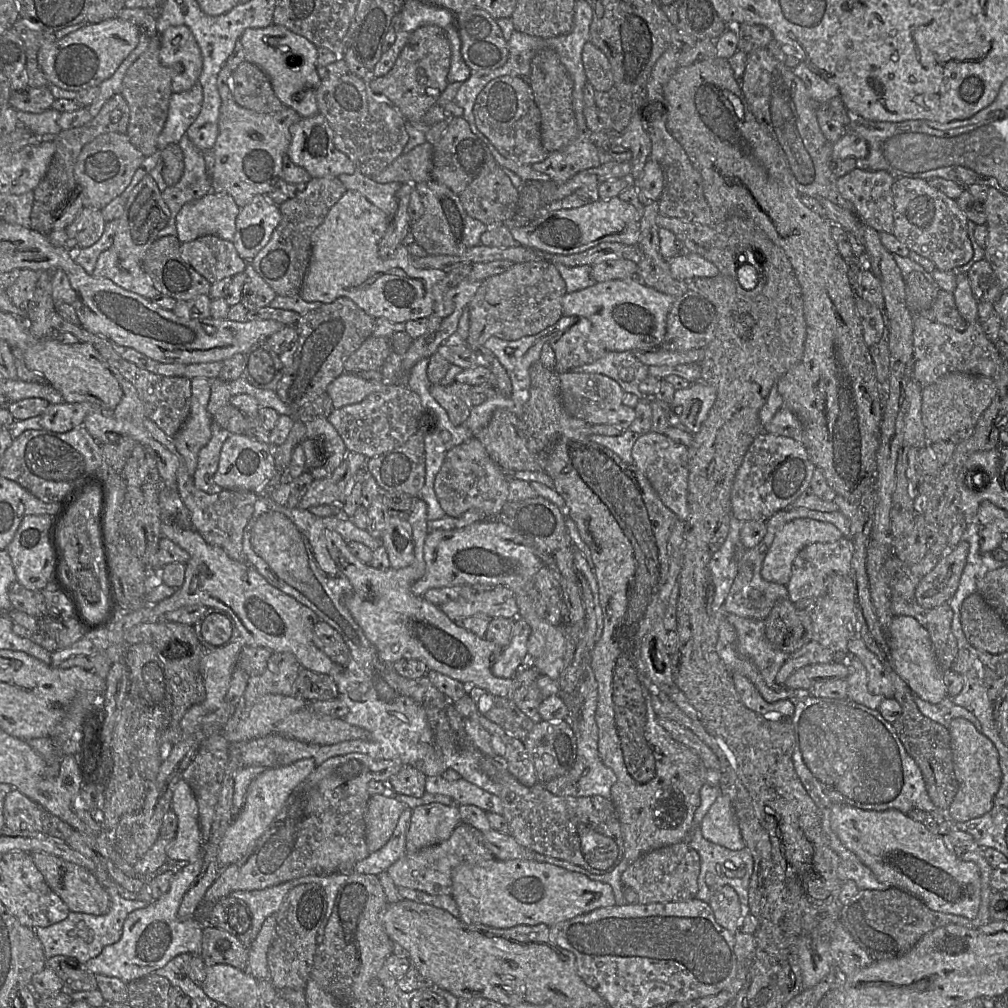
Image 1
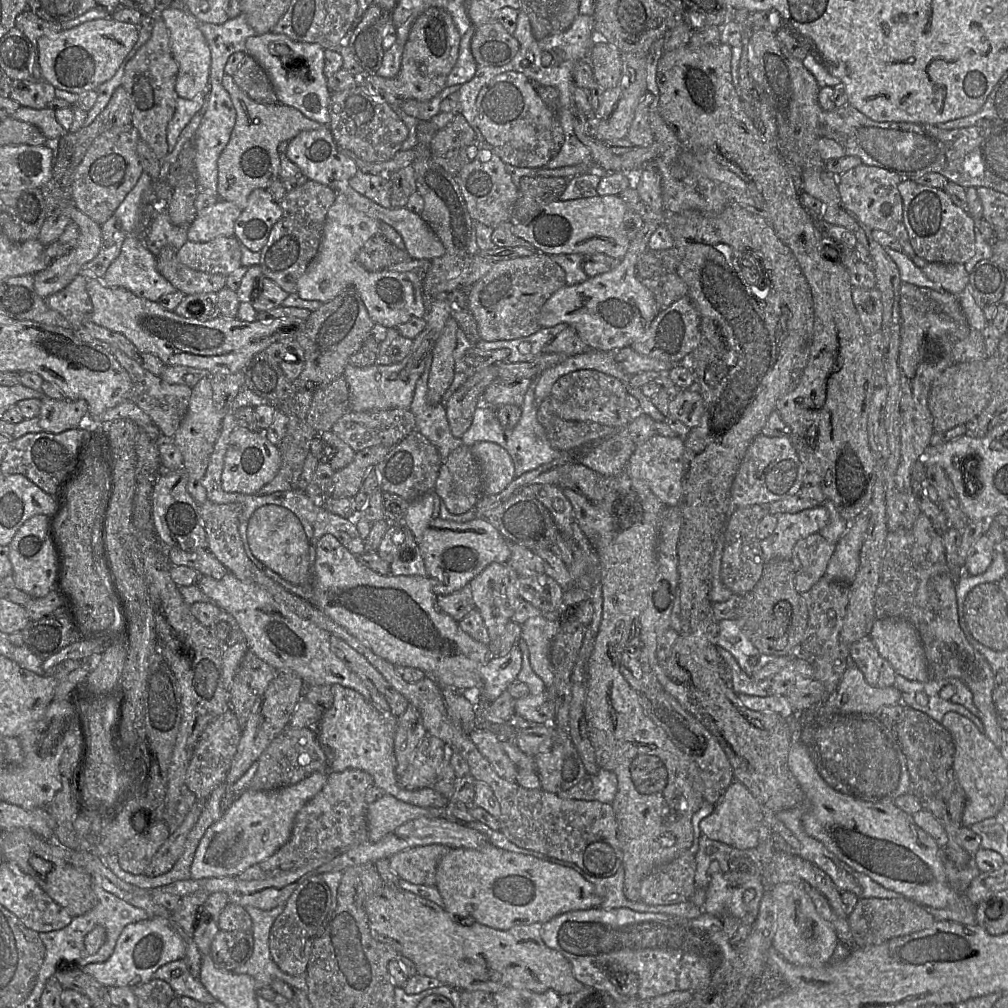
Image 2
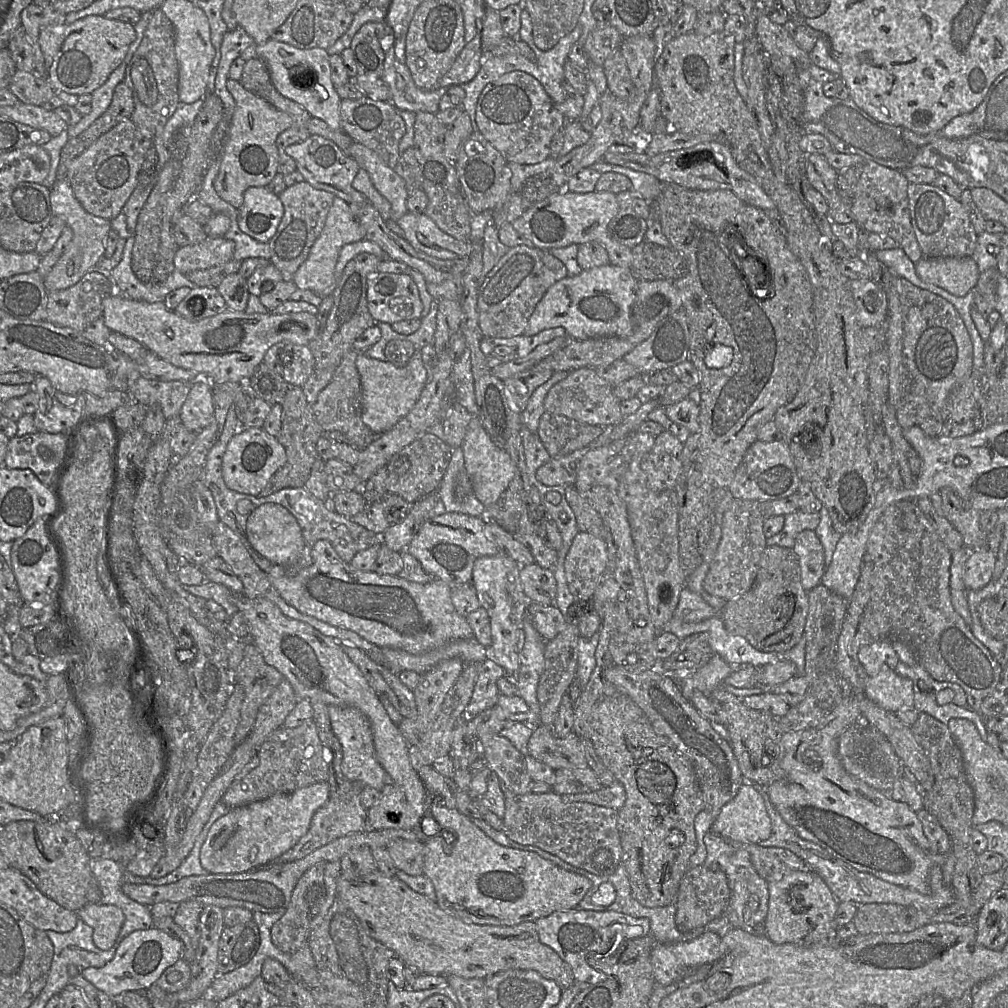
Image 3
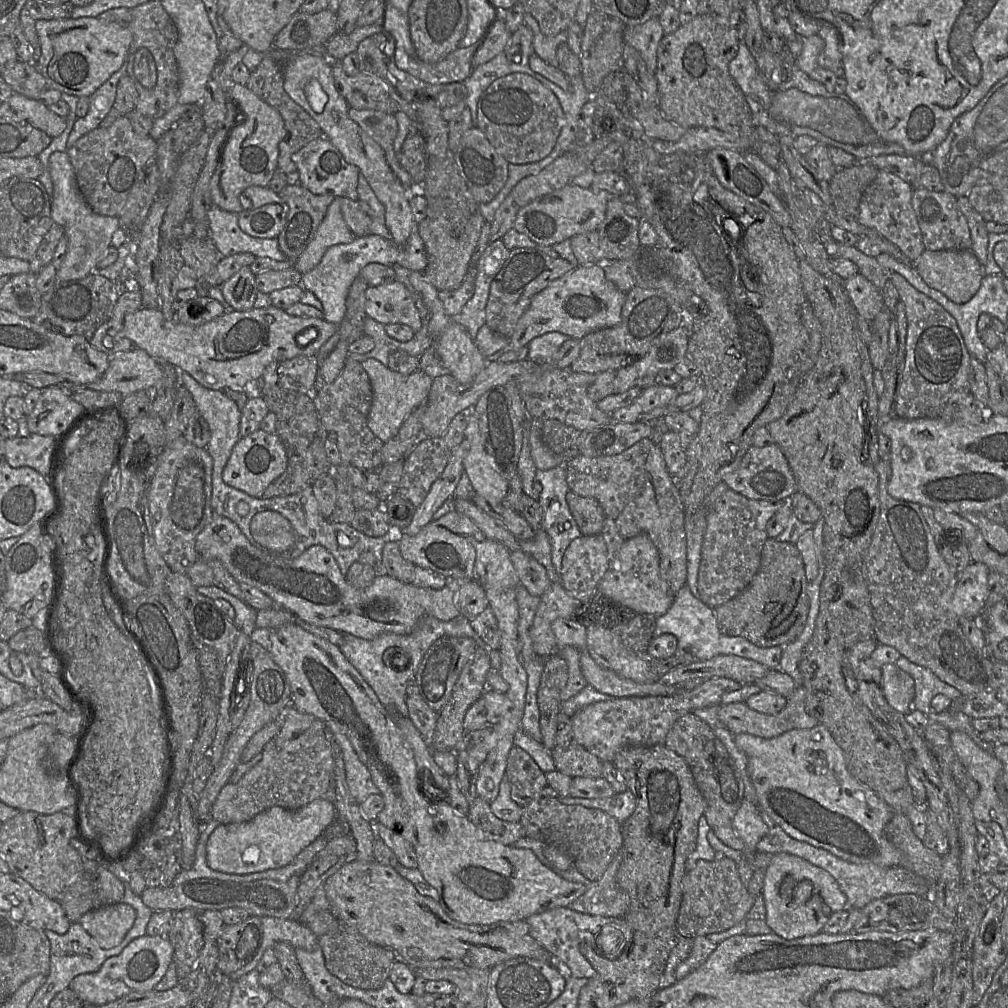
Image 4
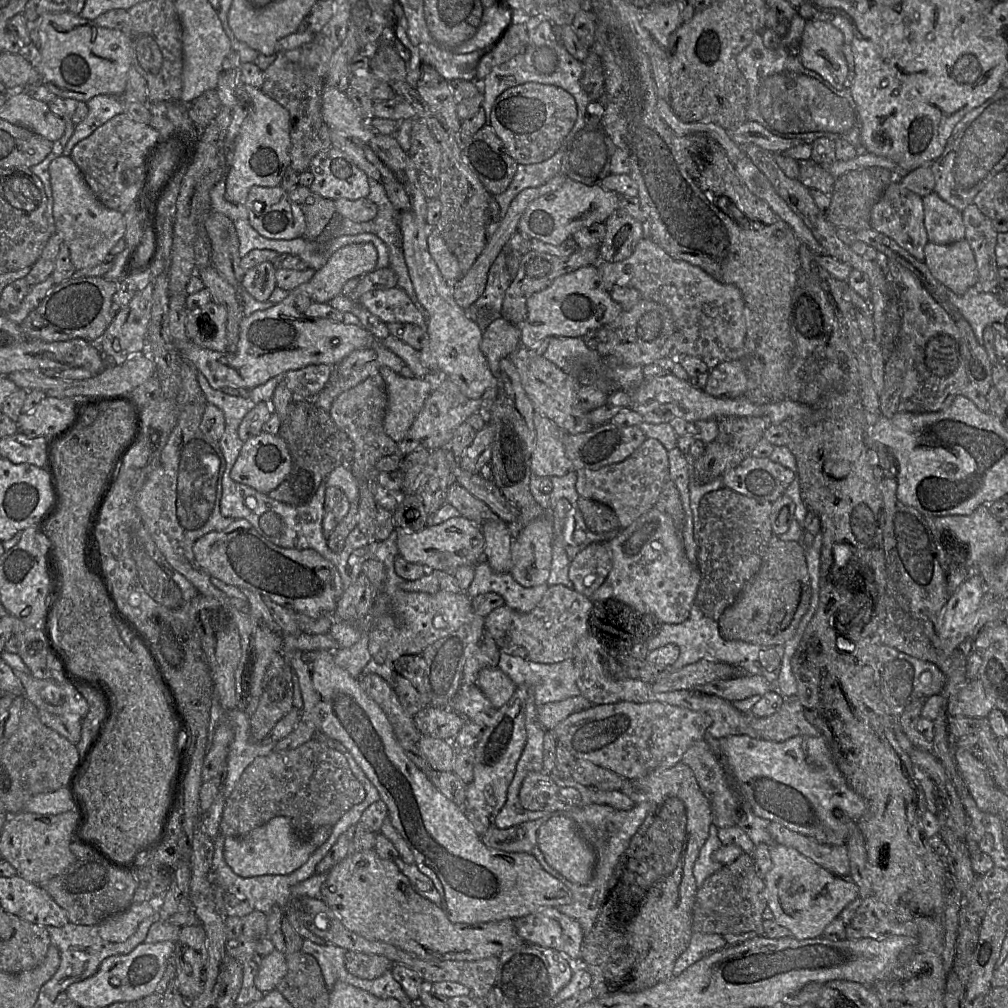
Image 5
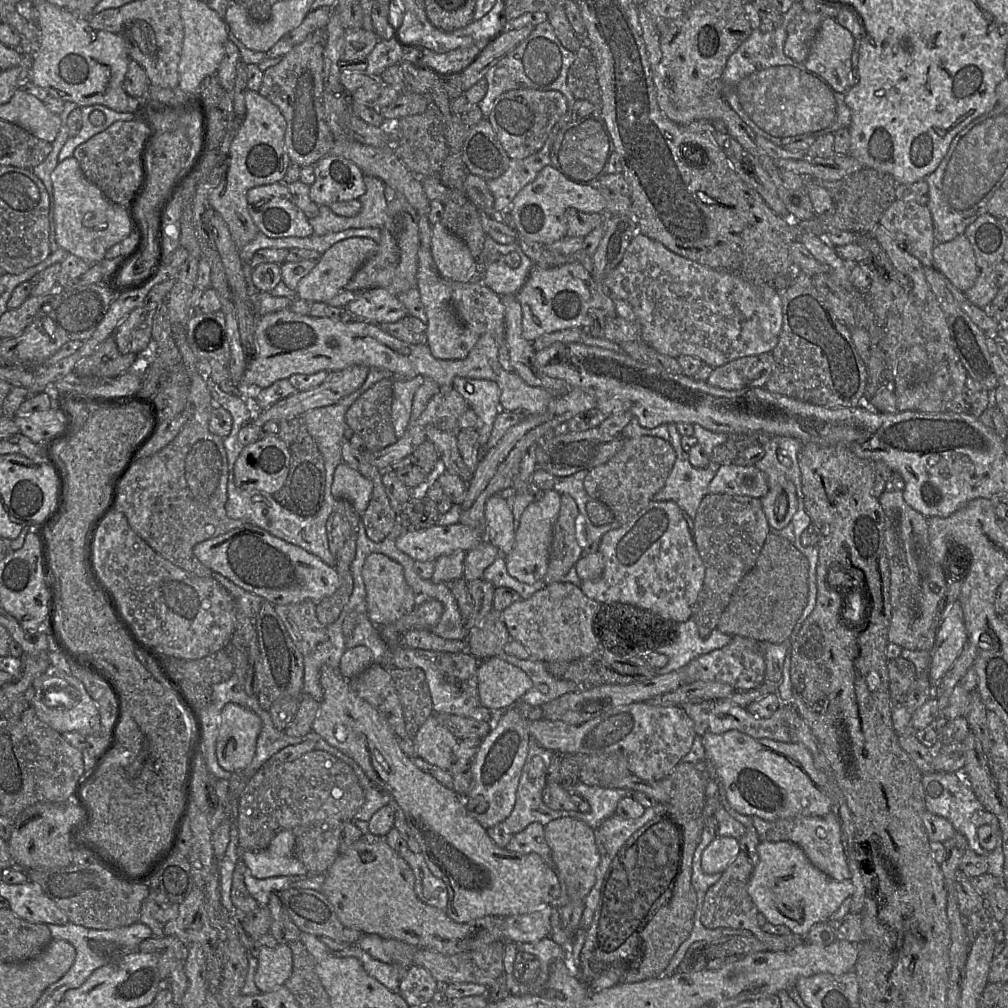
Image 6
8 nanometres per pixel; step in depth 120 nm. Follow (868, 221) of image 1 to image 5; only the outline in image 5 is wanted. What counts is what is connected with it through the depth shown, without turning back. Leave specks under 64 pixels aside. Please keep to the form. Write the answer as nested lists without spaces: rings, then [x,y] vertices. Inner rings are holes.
[[[893,180],[873,206],[870,228],[894,240],[901,248],[919,261],[924,260],[924,247],[928,242],[924,226],[922,198],[905,188],[900,181]]]

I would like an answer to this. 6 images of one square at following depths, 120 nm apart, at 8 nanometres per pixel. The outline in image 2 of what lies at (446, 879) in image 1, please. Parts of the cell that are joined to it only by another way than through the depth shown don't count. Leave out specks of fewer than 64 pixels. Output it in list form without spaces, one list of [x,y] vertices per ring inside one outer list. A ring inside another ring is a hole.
[[[440,844],[411,847],[391,856],[390,868],[400,879],[412,884],[435,886],[438,863],[449,850]]]

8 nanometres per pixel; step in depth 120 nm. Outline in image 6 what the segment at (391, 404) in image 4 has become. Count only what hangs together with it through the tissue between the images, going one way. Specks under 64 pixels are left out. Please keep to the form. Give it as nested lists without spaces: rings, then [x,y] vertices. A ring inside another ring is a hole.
[[[415,376],[407,381],[393,381],[391,420],[396,437],[402,438],[411,423],[414,396],[425,377]]]

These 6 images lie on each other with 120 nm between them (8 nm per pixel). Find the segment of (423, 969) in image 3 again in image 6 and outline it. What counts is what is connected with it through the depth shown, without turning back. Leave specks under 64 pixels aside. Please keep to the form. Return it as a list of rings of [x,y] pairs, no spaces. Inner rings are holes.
[[[360,838],[344,853],[339,853],[327,869],[321,893],[347,928],[384,939],[395,939],[416,949],[451,956],[504,941],[503,918],[486,916],[467,923],[456,923],[446,911],[422,902],[414,886],[415,876],[411,867],[385,839],[365,842]]]

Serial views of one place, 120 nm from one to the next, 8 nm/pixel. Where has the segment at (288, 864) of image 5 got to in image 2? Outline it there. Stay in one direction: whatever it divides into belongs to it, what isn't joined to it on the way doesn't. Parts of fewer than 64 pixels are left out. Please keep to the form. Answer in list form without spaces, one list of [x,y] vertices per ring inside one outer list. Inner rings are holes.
[[[315,772],[296,784],[268,791],[243,790],[199,841],[190,879],[237,876],[273,855],[289,840],[297,813],[322,790],[327,774]]]

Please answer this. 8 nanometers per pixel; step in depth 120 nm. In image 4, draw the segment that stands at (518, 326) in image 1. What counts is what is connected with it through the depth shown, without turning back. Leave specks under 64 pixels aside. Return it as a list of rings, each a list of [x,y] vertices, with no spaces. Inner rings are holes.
[[[515,248],[510,250],[502,268],[490,284],[485,324],[495,333],[506,338],[511,337],[519,318],[534,296],[573,268],[574,266],[569,261],[561,257],[550,257],[538,249]]]

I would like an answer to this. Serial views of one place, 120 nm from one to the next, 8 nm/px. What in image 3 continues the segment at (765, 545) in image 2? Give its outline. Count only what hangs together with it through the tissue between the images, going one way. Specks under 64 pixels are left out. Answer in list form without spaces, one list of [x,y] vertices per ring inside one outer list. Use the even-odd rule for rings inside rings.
[[[800,510],[784,516],[784,525],[777,534],[767,538],[767,545],[792,548],[798,533],[803,530],[815,530],[820,522],[819,513],[805,513]]]

